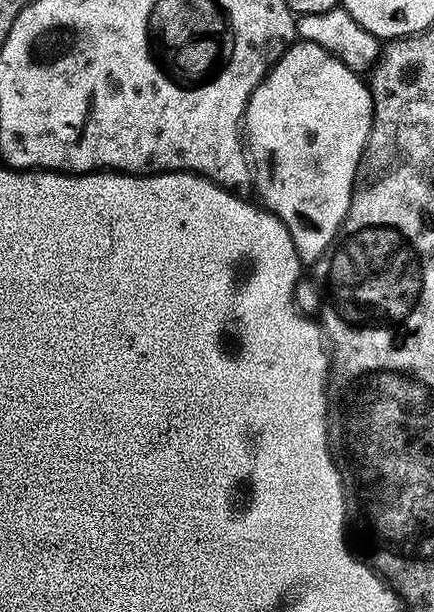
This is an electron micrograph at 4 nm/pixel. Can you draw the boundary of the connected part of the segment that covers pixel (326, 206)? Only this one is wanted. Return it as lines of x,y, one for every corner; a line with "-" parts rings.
308,40
292,44
272,66
267,77
251,91
243,123
245,144
257,169
253,188
257,196
259,192
262,207
272,212
289,230
289,238
293,238
293,246
304,265
314,265
315,261
328,255
327,247
336,243
341,222
352,208
353,178
371,133
374,114
371,89
364,77

